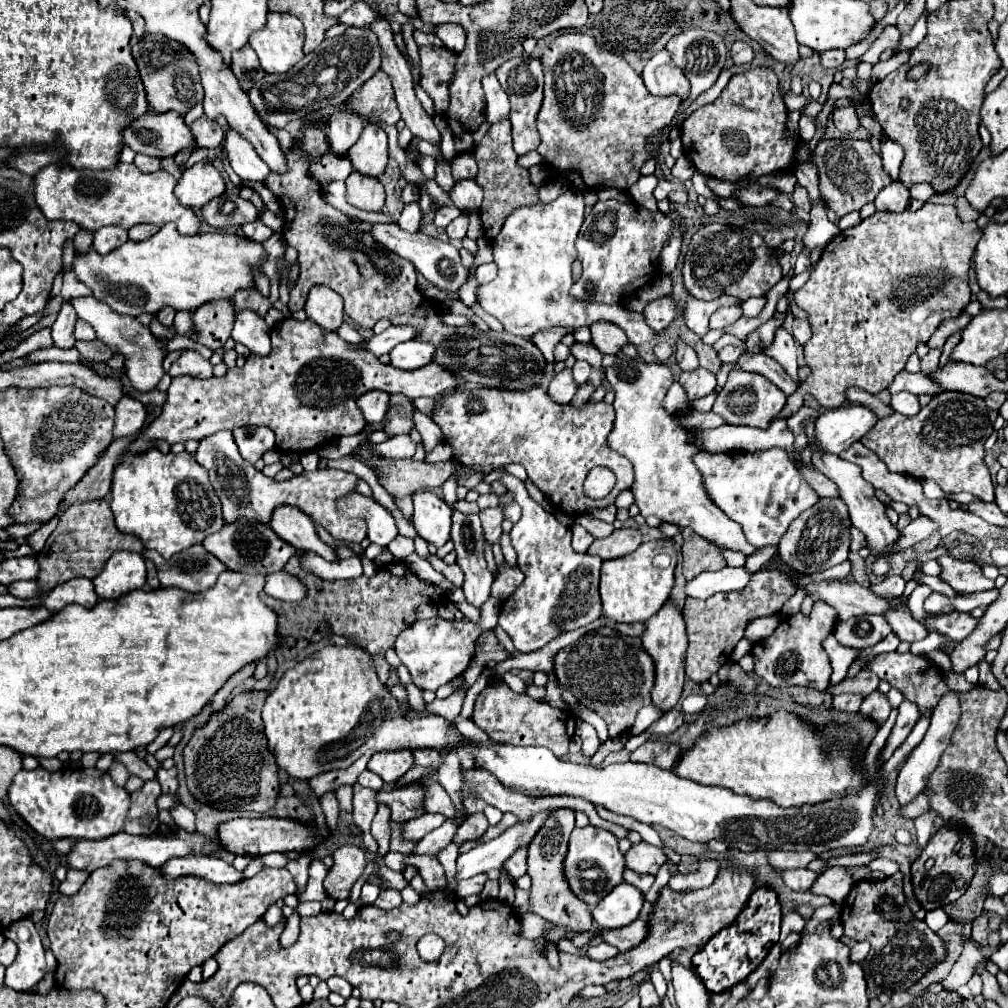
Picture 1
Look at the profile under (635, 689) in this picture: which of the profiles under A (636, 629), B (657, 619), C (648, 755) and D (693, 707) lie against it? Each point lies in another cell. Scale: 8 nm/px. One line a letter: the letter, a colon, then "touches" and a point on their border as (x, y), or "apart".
A: touches (623, 633)
B: touches (653, 666)
C: apart
D: apart

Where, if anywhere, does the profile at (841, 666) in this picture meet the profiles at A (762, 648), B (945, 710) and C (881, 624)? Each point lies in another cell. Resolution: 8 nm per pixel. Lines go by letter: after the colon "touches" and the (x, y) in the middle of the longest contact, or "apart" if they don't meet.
A: touches (828, 657)
B: apart
C: touches (844, 644)

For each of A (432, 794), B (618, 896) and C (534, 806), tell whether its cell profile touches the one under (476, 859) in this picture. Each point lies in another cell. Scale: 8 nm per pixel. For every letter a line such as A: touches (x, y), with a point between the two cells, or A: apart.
A: apart
B: apart
C: touches (538, 812)

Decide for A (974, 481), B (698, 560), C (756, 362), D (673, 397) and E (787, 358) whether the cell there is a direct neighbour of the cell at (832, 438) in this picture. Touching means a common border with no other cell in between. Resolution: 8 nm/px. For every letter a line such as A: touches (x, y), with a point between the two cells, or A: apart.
A: touches (869, 430)
B: apart
C: apart
D: apart
E: apart

